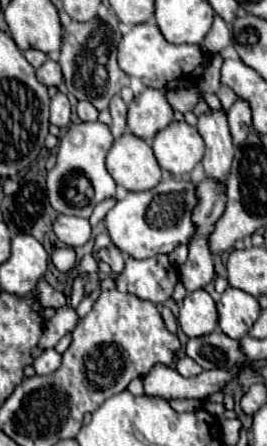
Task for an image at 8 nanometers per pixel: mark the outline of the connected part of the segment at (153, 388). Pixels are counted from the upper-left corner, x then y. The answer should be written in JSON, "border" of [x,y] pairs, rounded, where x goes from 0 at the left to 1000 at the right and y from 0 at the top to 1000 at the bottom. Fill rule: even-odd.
{"border":[[[581,818],[543,845],[536,868],[551,890],[603,895],[768,895],[790,881],[828,877],[828,868],[873,845],[843,827],[760,832],[738,845],[678,845],[633,818]]]}

